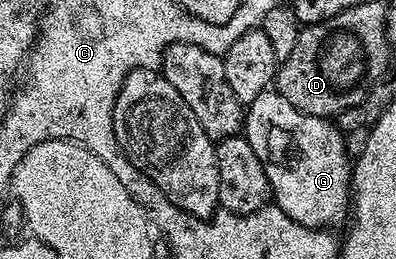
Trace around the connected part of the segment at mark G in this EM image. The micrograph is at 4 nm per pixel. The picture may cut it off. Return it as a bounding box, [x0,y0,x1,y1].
[242,88,353,230]

